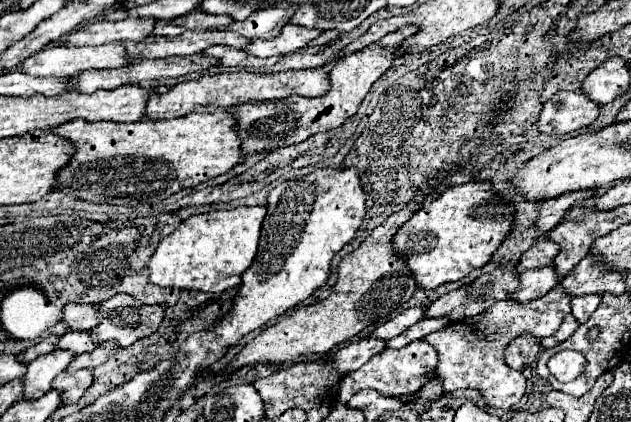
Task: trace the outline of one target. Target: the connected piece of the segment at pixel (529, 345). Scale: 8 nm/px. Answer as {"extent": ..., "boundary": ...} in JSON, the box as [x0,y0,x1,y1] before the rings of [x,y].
{"extent":[504,336,540,378],"boundary":[[[518,336],[508,344],[508,348],[504,352],[504,360],[512,370],[518,370],[530,378],[530,370],[536,362],[538,354],[540,354],[540,340],[538,338]]]}

